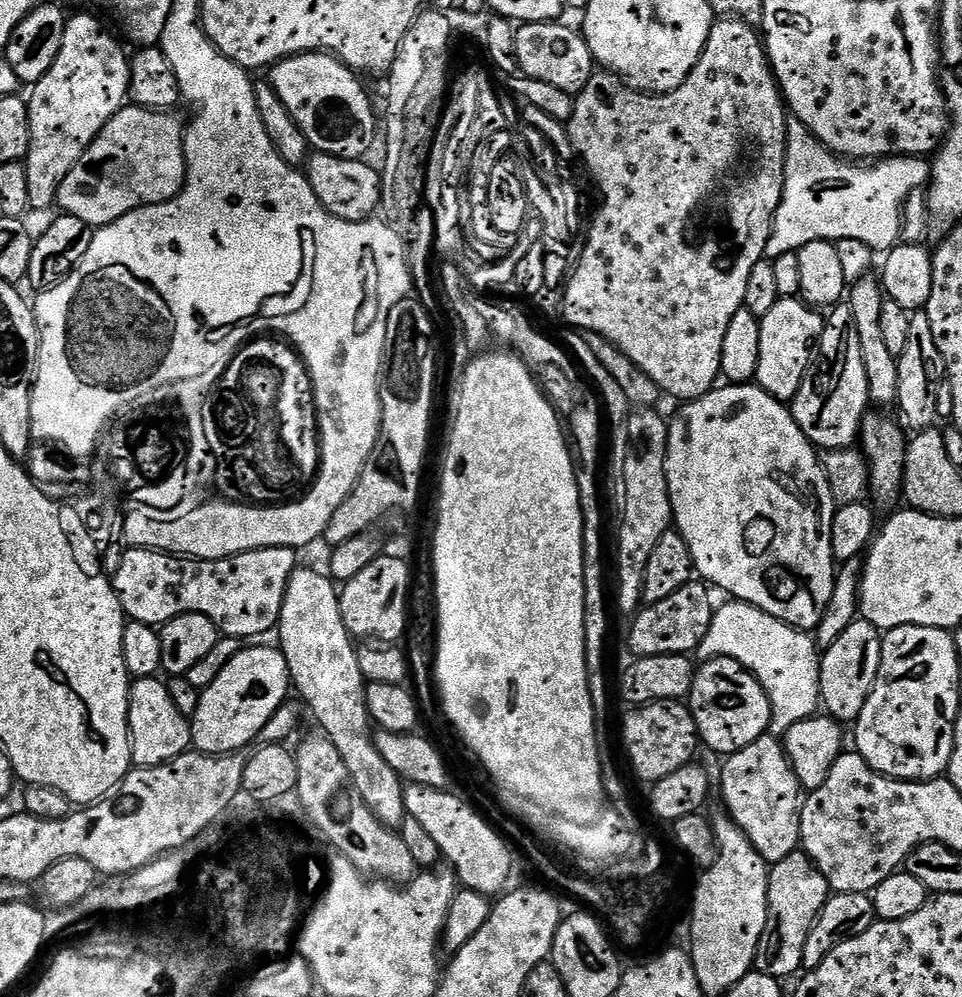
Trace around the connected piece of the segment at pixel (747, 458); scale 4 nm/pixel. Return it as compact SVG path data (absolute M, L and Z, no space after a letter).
M753 382L751 384L729 384L717 386L711 392L706 393L702 398L697 400L689 400L683 405L684 408L676 417L671 417L668 425L668 461L666 462L666 470L668 471L668 493L670 494L670 502L672 503L672 519L674 521L675 531L680 533L680 537L686 542L686 546L690 546L690 554L692 555L692 566L695 575L701 581L707 582L709 585L721 588L724 592L729 592L733 601L742 604L752 604L755 608L761 608L766 614L770 614L774 618L778 618L782 622L786 622L792 628L801 630L815 630L818 622L822 622L822 614L826 614L826 605L830 603L830 594L834 594L834 582L836 581L836 573L838 571L838 561L832 554L832 523L834 522L834 514L837 505L835 498L832 496L831 482L829 473L820 465L817 449L808 441L806 434L802 434L802 430L798 426L798 422L792 417L791 411L781 401L776 400L766 390L762 390L760 385Z

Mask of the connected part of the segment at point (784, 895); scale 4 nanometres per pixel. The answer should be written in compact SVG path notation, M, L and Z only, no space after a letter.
M803 850L791 852L782 862L771 865L768 873L768 917L762 942L758 942L755 971L777 978L792 976L804 967L802 950L806 950L806 938L822 910L826 906L830 889L826 878L814 866Z

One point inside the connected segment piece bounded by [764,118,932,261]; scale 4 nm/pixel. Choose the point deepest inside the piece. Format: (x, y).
(825, 197)

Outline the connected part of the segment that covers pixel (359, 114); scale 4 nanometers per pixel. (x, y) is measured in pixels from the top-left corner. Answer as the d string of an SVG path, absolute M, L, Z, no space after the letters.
M303 52L297 56L288 56L272 65L270 75L273 90L278 98L282 98L286 110L290 110L294 122L304 131L309 145L316 152L351 160L369 155L367 152L376 140L376 112L372 109L372 100L368 97L367 90L360 85L361 77L347 68L337 56L329 56L326 52Z

